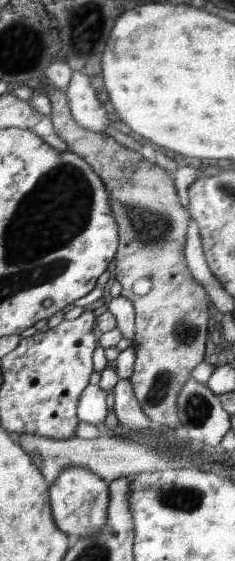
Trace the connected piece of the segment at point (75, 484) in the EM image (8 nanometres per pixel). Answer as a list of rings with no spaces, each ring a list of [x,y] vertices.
[[[80,465],[66,466],[49,485],[49,499],[57,529],[71,538],[93,537],[103,530],[108,516],[109,484],[96,473]]]

